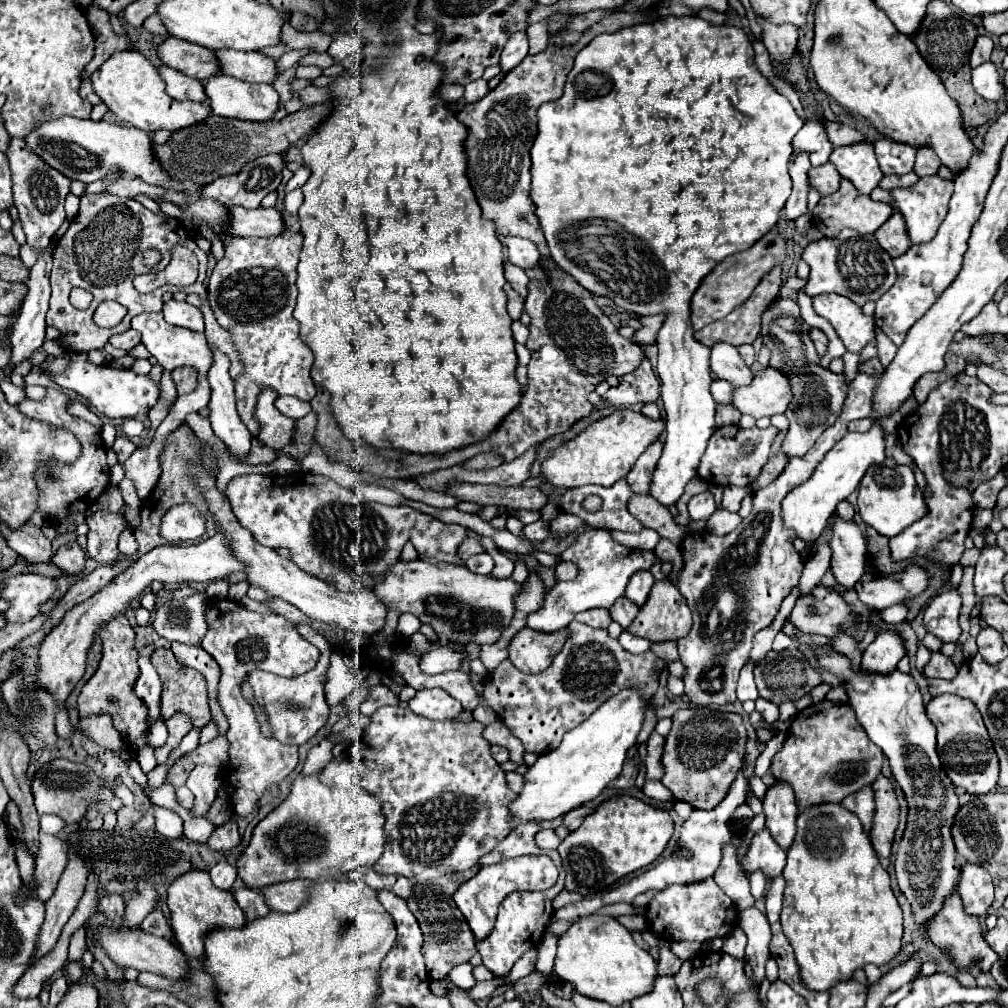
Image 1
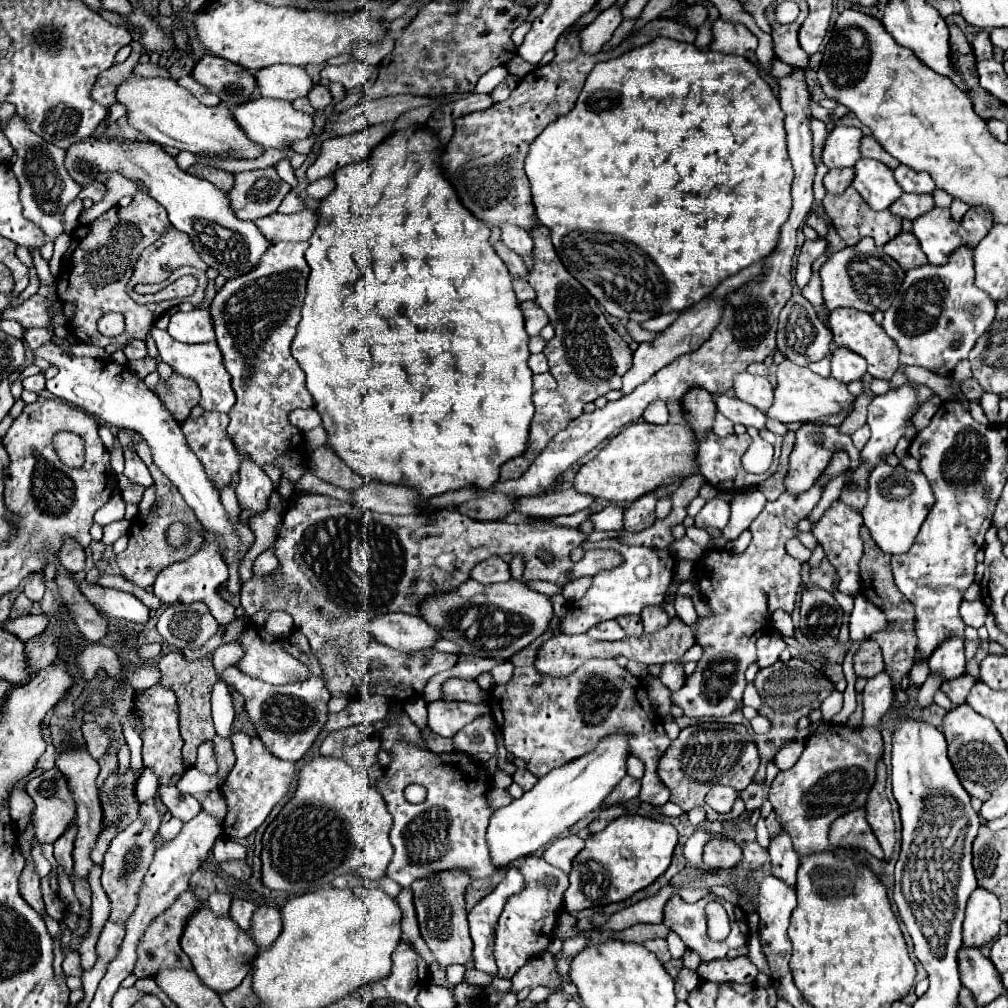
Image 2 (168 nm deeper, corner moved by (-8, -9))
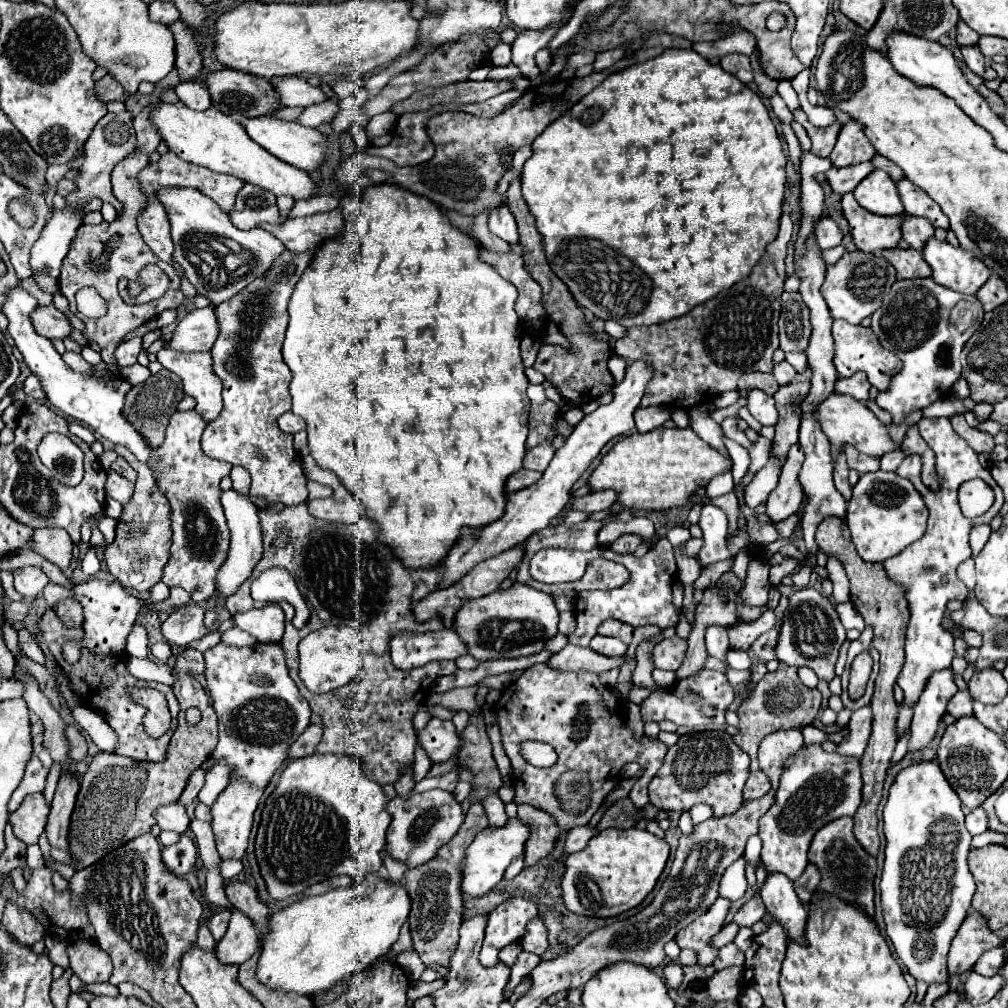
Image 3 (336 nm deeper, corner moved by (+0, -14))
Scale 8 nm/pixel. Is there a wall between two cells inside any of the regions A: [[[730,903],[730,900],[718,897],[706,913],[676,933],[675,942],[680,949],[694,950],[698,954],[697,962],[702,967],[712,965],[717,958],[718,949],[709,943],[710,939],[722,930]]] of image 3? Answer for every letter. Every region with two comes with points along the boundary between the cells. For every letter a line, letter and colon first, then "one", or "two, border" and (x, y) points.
A: one

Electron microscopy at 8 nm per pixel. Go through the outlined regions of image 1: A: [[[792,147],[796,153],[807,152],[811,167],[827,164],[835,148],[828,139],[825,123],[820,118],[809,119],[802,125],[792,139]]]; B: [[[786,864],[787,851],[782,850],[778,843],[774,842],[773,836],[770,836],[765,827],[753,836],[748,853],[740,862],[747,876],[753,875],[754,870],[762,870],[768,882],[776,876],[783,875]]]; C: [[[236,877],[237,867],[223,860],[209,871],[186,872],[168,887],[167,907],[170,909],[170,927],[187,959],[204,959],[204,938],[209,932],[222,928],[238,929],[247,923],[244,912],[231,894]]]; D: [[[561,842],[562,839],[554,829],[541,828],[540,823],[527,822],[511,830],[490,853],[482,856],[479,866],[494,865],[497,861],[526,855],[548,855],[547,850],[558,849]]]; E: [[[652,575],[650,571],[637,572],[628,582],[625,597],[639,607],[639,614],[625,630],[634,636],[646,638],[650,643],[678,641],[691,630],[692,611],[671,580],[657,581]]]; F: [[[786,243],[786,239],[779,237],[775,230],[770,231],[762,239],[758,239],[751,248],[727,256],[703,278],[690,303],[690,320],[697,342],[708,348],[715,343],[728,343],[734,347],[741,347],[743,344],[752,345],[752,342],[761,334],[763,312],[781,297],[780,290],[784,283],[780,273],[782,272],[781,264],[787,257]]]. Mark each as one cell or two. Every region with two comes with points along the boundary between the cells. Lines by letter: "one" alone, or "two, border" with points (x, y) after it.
A: one
B: one
C: two, border (208, 871), (210, 880), (217, 887), (230, 891)
D: two, border (541, 828), (535, 834), (534, 842), (539, 847), (547, 849)
E: two, border (657, 581), (651, 587), (647, 600), (639, 607)
F: two, border (780, 265), (777, 264), (768, 271), (742, 303), (720, 319), (711, 321), (695, 331)

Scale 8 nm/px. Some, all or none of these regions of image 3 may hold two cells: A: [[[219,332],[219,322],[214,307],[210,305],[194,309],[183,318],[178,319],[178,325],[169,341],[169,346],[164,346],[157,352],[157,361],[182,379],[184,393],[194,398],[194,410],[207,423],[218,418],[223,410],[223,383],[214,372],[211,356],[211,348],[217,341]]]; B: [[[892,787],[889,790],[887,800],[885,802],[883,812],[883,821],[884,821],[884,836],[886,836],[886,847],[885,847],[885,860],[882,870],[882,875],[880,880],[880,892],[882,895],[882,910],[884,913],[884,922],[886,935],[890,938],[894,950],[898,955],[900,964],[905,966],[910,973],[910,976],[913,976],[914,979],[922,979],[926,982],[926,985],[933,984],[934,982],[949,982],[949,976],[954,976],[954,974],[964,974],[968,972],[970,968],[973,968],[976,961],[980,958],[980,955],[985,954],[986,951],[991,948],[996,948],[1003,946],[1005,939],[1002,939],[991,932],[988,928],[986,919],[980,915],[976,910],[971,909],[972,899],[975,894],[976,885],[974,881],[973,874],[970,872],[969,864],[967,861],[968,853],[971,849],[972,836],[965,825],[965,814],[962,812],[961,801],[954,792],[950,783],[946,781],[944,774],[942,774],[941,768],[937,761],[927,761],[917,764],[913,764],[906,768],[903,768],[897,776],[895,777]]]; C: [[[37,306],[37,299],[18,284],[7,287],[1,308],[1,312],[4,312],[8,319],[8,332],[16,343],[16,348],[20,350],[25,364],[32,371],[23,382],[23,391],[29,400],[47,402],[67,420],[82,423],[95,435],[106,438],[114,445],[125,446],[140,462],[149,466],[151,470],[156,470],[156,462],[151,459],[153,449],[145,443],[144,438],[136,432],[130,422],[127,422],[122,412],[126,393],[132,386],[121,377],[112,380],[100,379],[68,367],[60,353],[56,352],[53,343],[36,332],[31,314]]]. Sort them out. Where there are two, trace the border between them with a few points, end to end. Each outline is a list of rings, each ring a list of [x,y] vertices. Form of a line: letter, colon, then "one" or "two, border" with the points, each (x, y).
A: two, border (168, 347), (177, 351), (202, 351), (210, 353)
B: two, border (970, 908), (951, 939), (946, 954), (946, 969), (949, 975)
C: two, border (33, 372), (45, 393), (46, 401)

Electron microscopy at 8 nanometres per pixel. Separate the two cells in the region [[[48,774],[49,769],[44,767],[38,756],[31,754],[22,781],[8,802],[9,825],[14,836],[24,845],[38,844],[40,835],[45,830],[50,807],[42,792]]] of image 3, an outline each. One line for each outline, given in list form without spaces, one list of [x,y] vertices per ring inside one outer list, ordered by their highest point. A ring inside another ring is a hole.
[[[34,753],[30,755],[30,759],[26,764],[25,772],[22,781],[18,788],[14,790],[12,797],[7,805],[9,813],[15,812],[20,806],[25,796],[42,793],[46,787],[46,779],[49,774],[49,769],[45,768],[42,761]]]
[[[42,793],[24,797],[15,812],[9,813],[8,822],[14,836],[24,845],[38,844],[44,832],[50,807],[46,804]]]

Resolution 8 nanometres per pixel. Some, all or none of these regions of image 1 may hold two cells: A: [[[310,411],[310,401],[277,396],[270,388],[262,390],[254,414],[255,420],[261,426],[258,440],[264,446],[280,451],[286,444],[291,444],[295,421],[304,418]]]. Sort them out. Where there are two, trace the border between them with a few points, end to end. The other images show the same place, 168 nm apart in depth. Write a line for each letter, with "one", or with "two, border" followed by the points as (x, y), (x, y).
A: two, border (277, 396), (274, 400), (275, 407), (283, 415), (294, 421)

